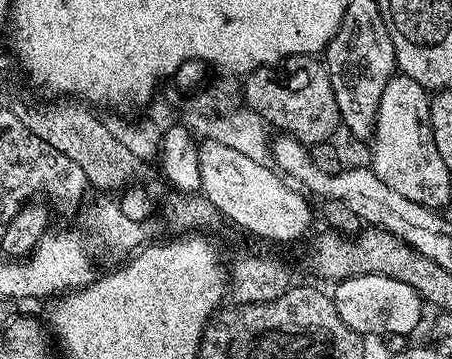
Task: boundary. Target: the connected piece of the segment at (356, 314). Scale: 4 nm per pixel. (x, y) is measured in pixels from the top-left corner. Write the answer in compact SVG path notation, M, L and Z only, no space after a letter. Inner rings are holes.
M358 274L352 278L345 278L334 287L333 301L335 304L335 314L345 325L355 331L356 335L363 334L411 334L419 326L419 321L423 318L425 303L420 298L419 293L409 284L401 280L393 280L389 276L380 274Z

